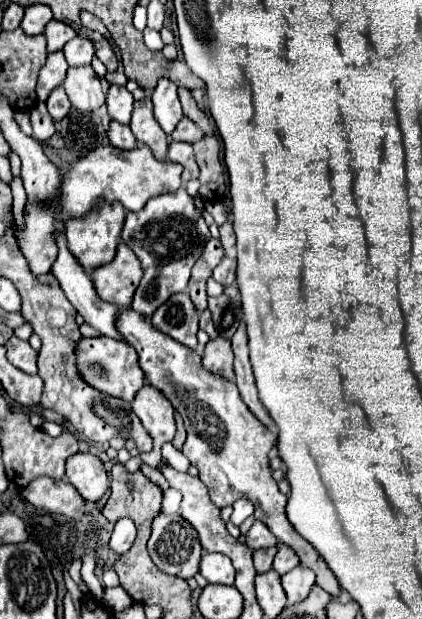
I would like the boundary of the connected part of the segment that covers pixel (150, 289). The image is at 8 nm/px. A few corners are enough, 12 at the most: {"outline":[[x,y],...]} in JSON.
{"outline":[[185,191],[129,211],[121,241],[143,277],[131,309],[149,319],[185,291],[209,227]]}

